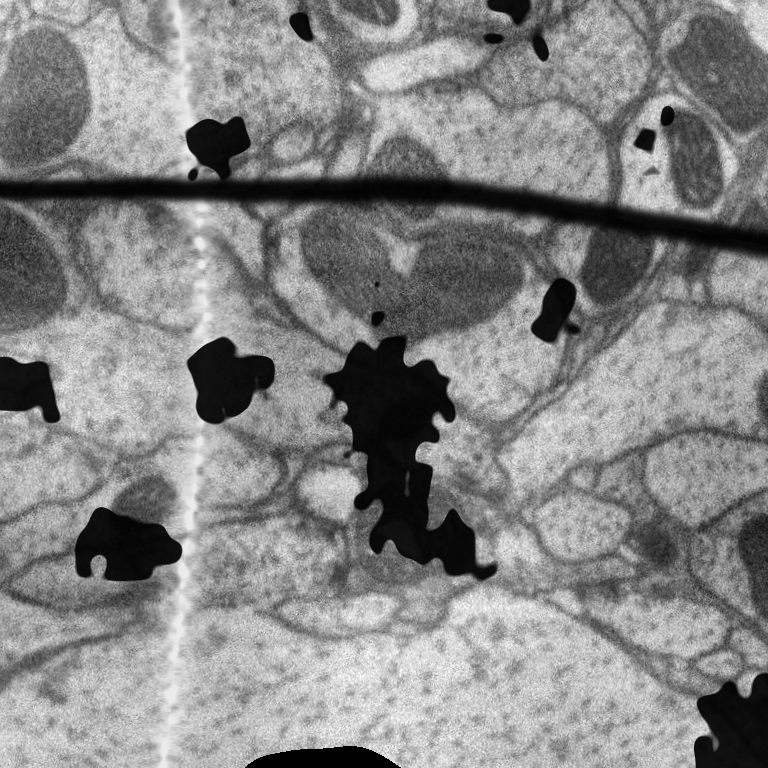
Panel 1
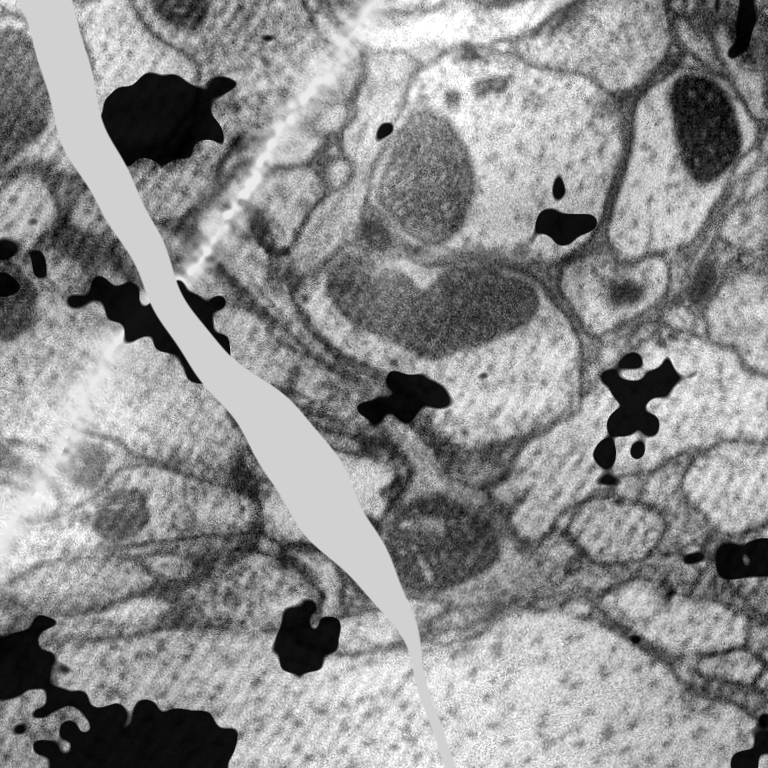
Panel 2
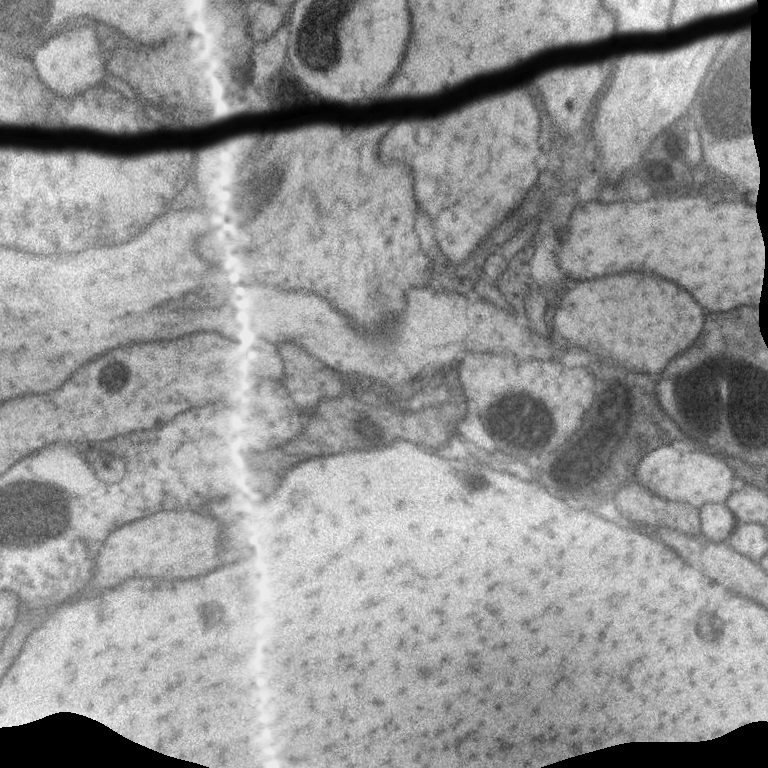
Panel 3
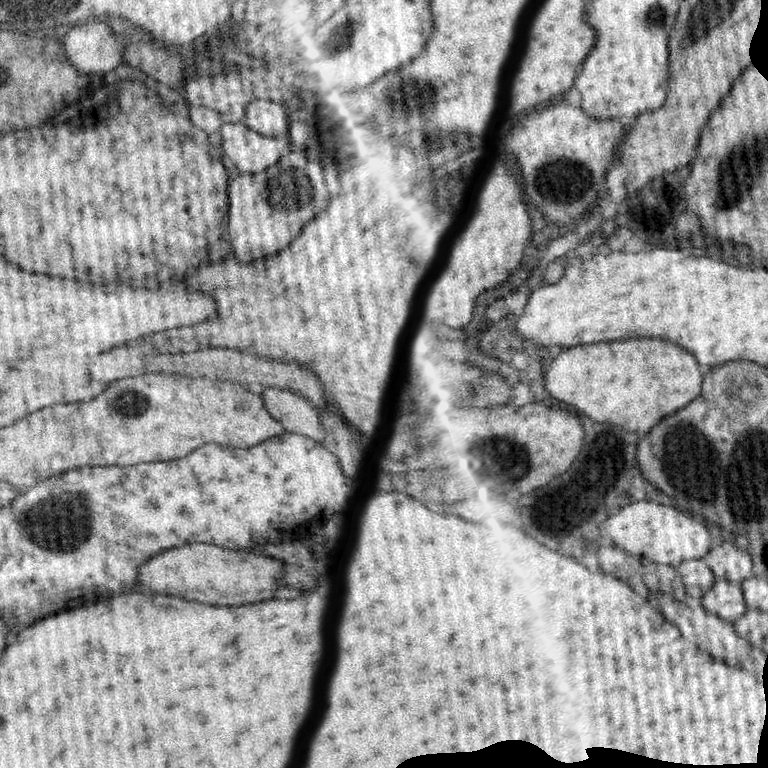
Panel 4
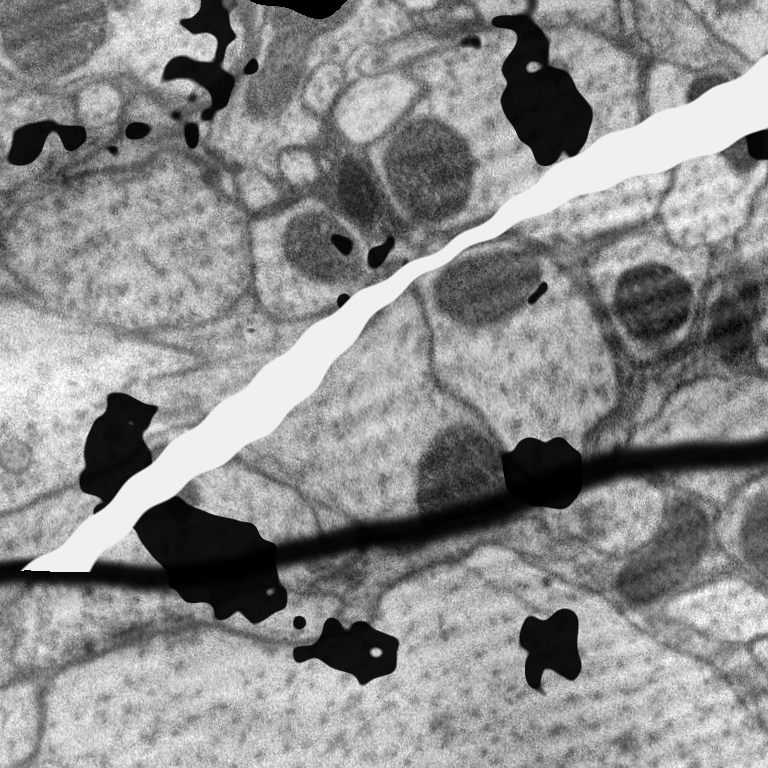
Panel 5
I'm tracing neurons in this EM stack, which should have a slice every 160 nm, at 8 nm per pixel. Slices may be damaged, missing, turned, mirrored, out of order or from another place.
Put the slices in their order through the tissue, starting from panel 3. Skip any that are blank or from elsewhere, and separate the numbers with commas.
3, 4, 5, 1, 2

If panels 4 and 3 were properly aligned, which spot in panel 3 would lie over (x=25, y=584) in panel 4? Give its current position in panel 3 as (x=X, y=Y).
(x=18, y=575)

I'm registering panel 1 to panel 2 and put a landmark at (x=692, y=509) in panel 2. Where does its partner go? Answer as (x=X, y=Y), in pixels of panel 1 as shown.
(x=649, y=518)

